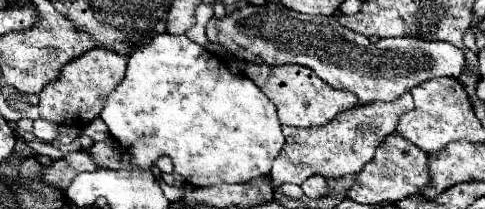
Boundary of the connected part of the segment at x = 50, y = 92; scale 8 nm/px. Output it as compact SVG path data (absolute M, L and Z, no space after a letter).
M88 50L86 54L70 60L58 74L56 80L48 82L40 98L40 118L62 124L62 126L86 126L100 116L110 92L124 80L126 58L110 50Z

